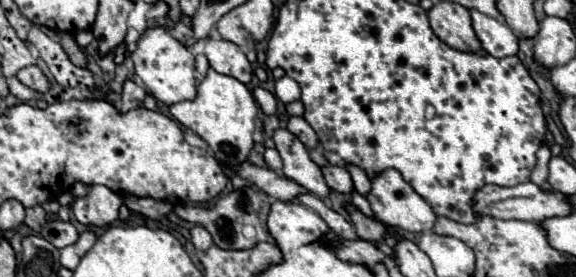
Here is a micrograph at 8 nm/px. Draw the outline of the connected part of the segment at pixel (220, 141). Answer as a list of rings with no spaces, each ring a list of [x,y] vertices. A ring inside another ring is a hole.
[[[208,70],[206,78],[198,84],[198,94],[192,102],[178,102],[168,106],[170,114],[186,128],[194,130],[212,150],[212,156],[224,166],[234,168],[238,164],[244,164],[248,158],[254,140],[252,134],[256,130],[256,118],[258,118],[258,104],[252,96],[252,92],[238,82],[232,76],[224,76]]]

